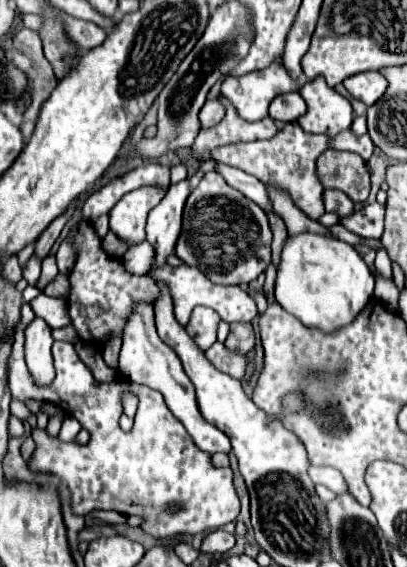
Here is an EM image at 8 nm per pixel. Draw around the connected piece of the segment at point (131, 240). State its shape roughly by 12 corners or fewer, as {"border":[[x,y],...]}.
{"border":[[141,186],[109,212],[111,232],[127,246],[145,242],[147,214],[167,188]]}

